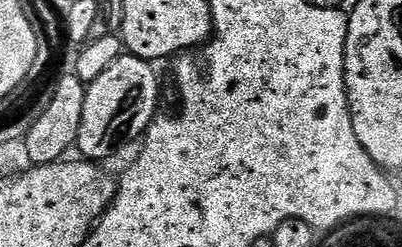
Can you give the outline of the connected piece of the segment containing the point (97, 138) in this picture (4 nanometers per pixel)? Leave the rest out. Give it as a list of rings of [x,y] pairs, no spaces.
[[[124,54],[117,58],[117,62],[113,62],[113,66],[109,66],[109,70],[105,70],[105,74],[99,75],[98,78],[93,78],[93,82],[87,85],[87,93],[85,94],[85,110],[81,112],[81,130],[79,131],[79,138],[77,141],[77,152],[84,160],[92,162],[102,162],[108,156],[119,148],[125,146],[131,141],[138,141],[140,137],[146,133],[147,129],[151,127],[153,121],[156,119],[157,113],[155,111],[159,108],[159,76],[155,73],[156,65],[149,60],[142,60],[130,54]]]

